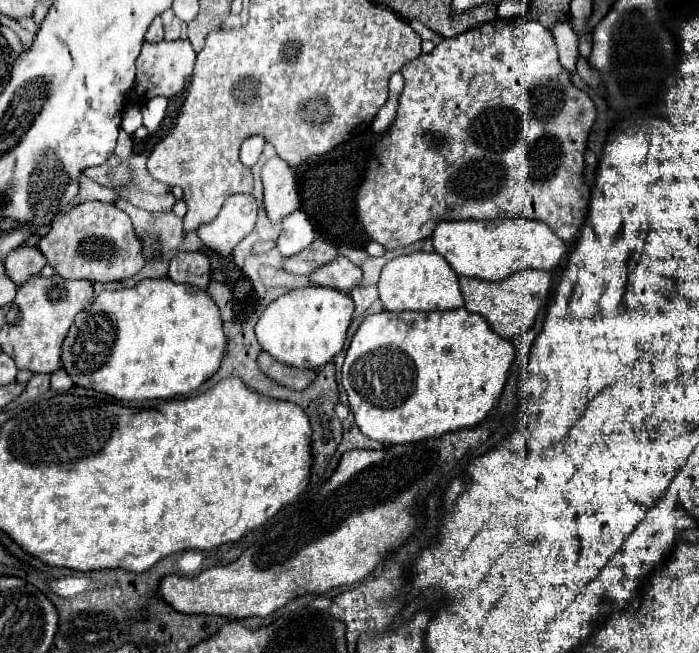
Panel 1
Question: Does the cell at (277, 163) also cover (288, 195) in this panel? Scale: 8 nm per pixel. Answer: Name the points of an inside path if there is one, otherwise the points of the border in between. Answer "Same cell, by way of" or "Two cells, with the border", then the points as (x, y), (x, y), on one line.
Same cell, by way of (284, 191), (286, 198)

